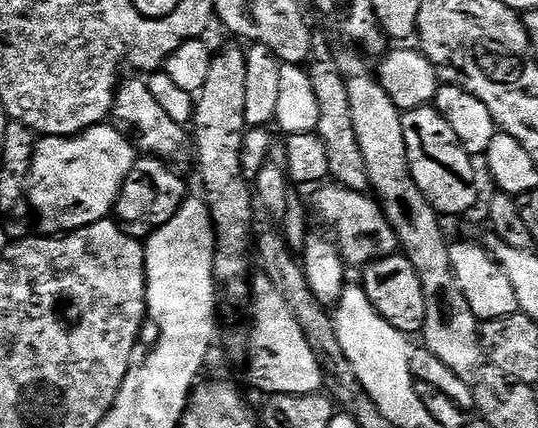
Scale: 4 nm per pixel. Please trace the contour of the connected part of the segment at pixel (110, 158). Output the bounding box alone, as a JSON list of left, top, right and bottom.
[27,124,136,236]

